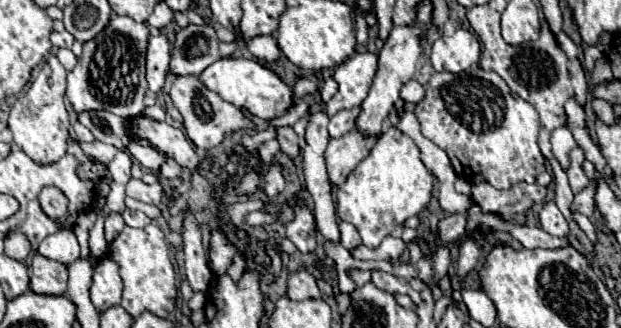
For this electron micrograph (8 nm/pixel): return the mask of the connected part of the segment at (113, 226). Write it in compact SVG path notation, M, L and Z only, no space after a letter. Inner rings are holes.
M108 214L108 216L106 216L106 228L104 228L106 242L108 242L108 244L114 242L114 238L122 232L124 226L126 226L126 224L124 224L124 220L122 220L120 214Z

